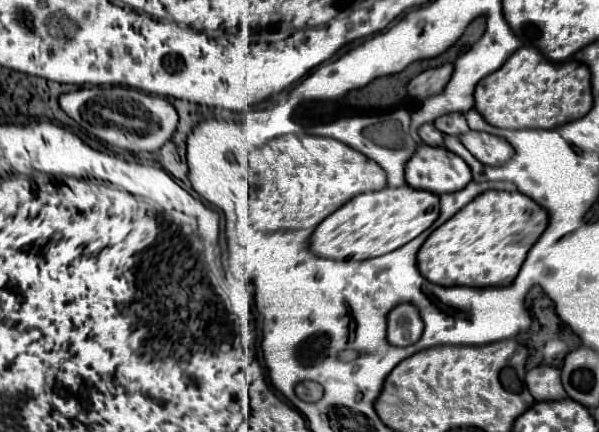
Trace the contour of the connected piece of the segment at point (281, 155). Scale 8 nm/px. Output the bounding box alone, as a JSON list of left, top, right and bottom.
[249,135,387,231]

